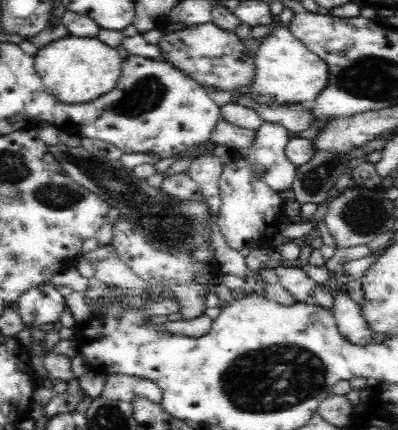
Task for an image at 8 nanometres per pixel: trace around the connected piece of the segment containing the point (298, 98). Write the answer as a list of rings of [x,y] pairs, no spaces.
[[[277,28],[269,36],[259,40],[255,57],[255,78],[251,84],[251,97],[264,105],[284,105],[315,101],[327,88],[329,65],[323,58],[311,52],[285,28]]]

